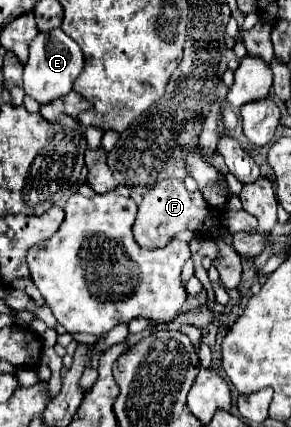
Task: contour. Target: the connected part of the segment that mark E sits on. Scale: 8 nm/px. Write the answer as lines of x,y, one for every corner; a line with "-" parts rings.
52,29
38,33
30,43
30,57
24,65
24,91
38,103
50,103
72,89
76,75
80,75
84,65
84,55
80,47
62,31

